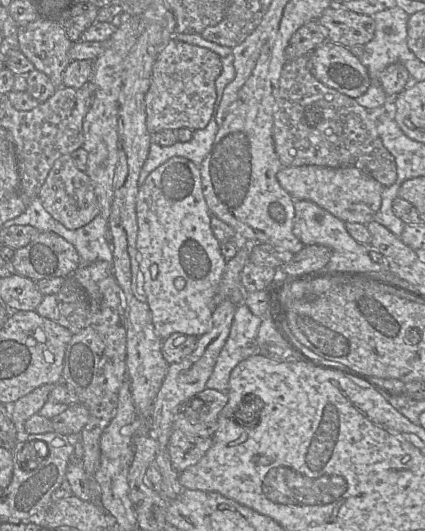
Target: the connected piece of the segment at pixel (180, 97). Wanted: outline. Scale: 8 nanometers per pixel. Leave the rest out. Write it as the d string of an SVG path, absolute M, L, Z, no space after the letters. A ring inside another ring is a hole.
M173 37L153 65L151 85L145 96L148 130L156 133L167 129L205 128L213 114L217 96L215 82L221 71L222 61L217 53Z

